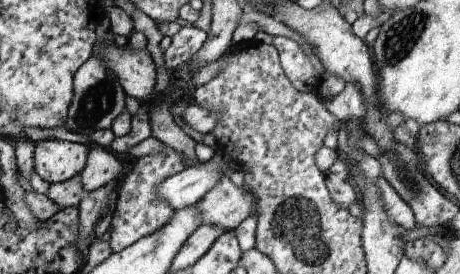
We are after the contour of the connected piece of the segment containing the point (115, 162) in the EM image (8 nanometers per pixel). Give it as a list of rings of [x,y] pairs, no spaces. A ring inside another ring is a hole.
[[[91,145],[85,169],[80,173],[81,183],[85,189],[83,198],[97,187],[107,185],[109,181],[121,180],[127,173],[125,167],[111,149]]]

